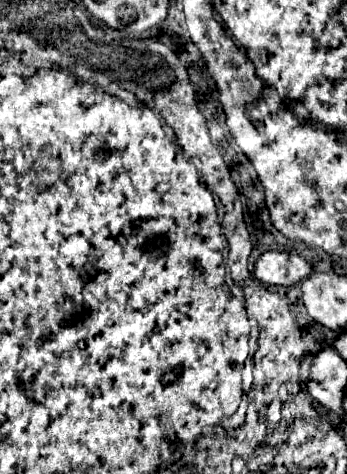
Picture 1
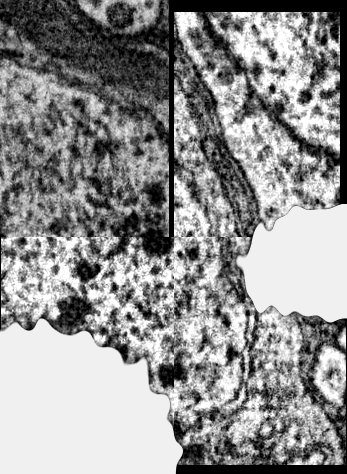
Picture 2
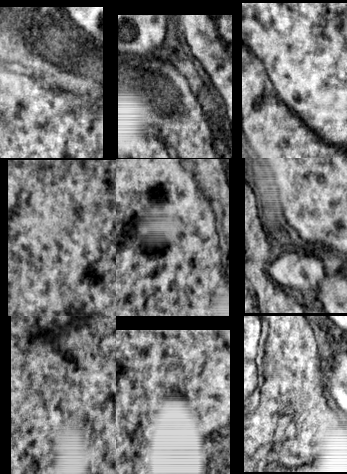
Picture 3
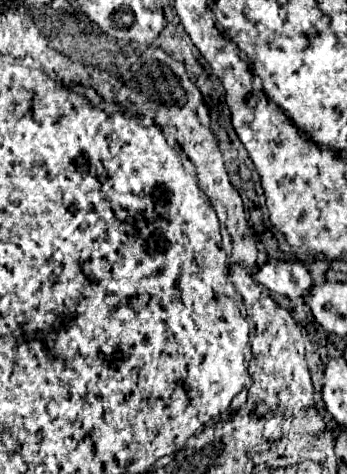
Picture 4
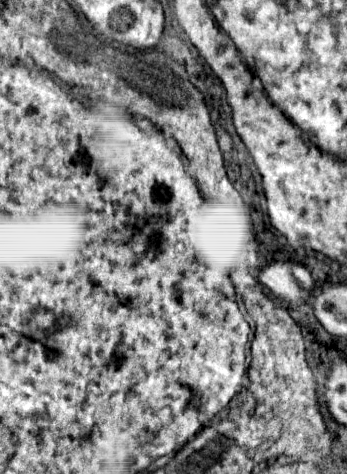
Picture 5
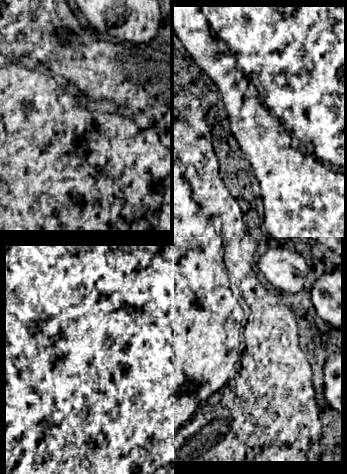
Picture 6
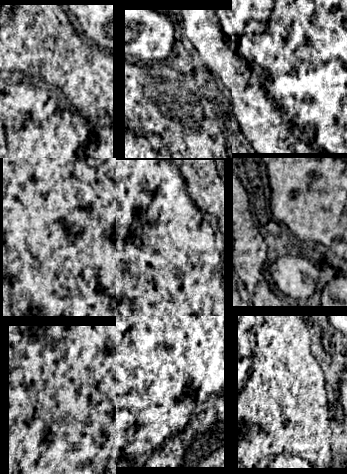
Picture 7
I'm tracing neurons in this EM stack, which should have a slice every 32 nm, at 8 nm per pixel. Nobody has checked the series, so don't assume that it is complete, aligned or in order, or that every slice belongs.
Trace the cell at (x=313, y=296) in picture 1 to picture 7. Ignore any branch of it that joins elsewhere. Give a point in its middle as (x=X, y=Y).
(x=342, y=301)

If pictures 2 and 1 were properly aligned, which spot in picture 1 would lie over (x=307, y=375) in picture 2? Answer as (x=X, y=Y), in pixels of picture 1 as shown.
(x=308, y=384)

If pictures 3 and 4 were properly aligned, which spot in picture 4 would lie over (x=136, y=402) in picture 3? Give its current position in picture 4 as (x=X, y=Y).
(x=137, y=388)

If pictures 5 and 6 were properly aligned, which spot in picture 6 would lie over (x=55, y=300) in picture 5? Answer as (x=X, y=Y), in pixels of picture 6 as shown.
(x=61, y=308)

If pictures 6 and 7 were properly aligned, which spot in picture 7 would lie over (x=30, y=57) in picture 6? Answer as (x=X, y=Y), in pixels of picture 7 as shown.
(x=31, y=68)

